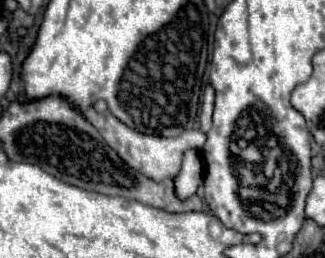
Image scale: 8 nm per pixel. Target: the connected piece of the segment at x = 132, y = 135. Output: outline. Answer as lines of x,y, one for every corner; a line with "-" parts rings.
88,108
84,112
86,120
96,126
96,130
100,130
102,138
106,140
106,144
134,170
140,170
142,174
148,174
148,178
174,178
180,172
180,164
182,164
182,154
188,148
202,148
206,142
206,134
202,130
188,130
178,138
164,138
164,136
150,136
150,134
140,134
132,128
128,128
124,122
120,122
112,112
102,112
98,114
94,108

